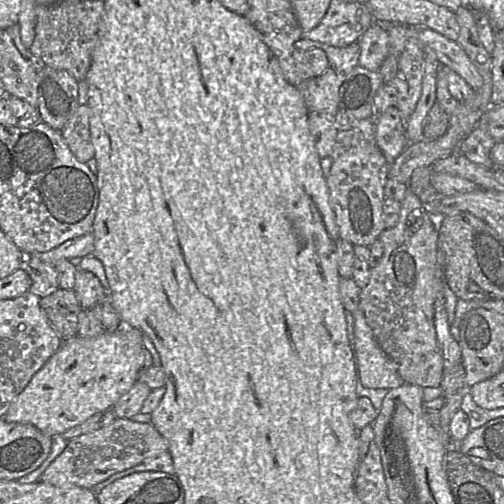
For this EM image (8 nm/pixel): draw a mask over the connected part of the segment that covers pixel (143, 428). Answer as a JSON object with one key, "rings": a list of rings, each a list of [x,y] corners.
{"rings":[[[131,419],[115,420],[93,432],[82,434],[70,441],[63,452],[45,469],[40,482],[56,487],[82,487],[92,489],[110,476],[168,452],[168,441],[151,423],[138,423]]]}

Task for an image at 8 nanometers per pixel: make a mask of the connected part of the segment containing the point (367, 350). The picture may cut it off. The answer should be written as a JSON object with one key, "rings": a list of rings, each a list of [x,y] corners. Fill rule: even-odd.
{"rings":[[[356,309],[352,316],[356,381],[359,378],[370,389],[393,389],[404,384],[397,364],[378,345],[364,313]]]}

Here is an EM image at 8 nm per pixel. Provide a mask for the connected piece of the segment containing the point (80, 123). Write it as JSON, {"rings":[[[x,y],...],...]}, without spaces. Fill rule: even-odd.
{"rings":[[[87,104],[78,106],[60,131],[73,155],[82,163],[87,163],[95,154],[90,137],[90,115]]]}

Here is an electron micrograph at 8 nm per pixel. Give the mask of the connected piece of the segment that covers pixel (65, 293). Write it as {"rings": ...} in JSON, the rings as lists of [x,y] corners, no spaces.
{"rings":[[[57,288],[52,293],[41,297],[39,306],[62,341],[77,335],[78,316],[82,307],[73,289]]]}

